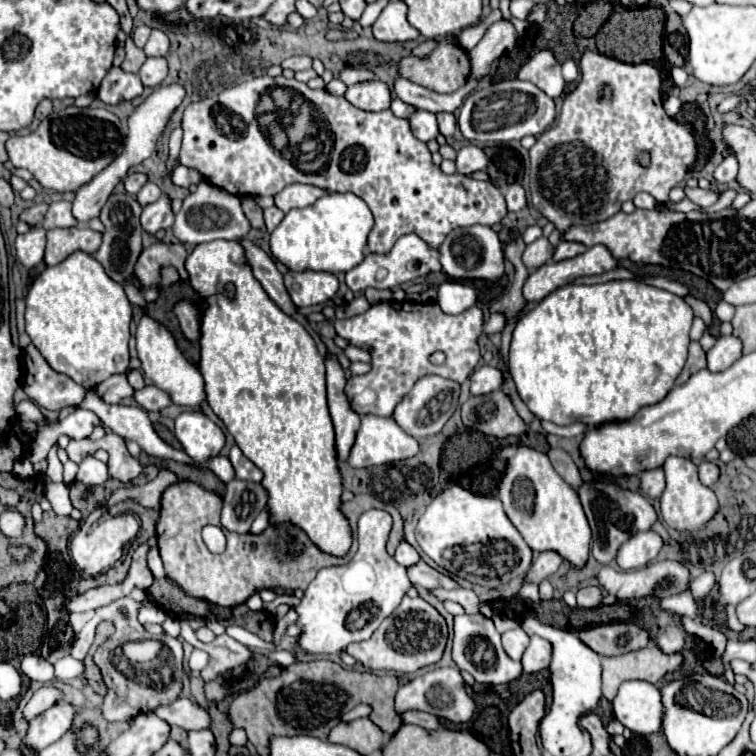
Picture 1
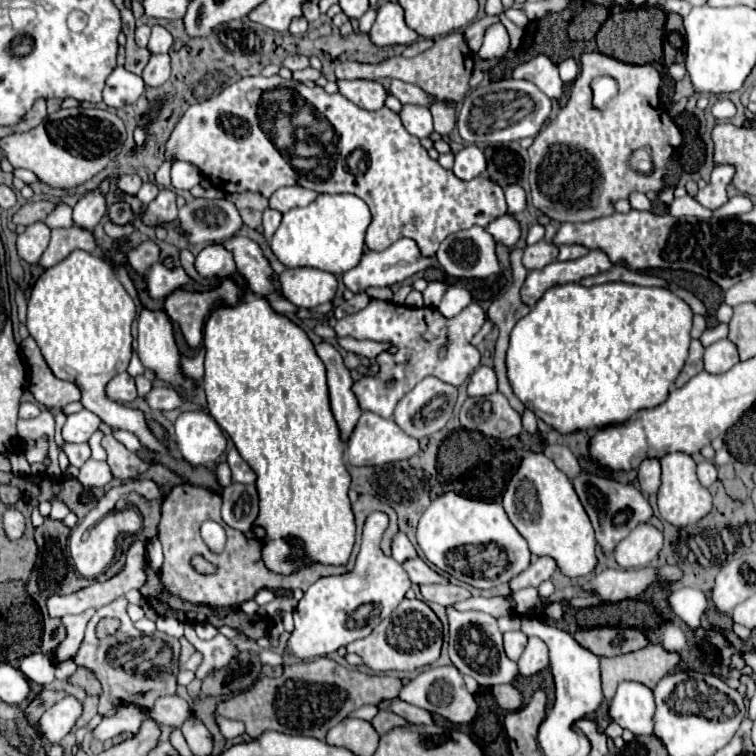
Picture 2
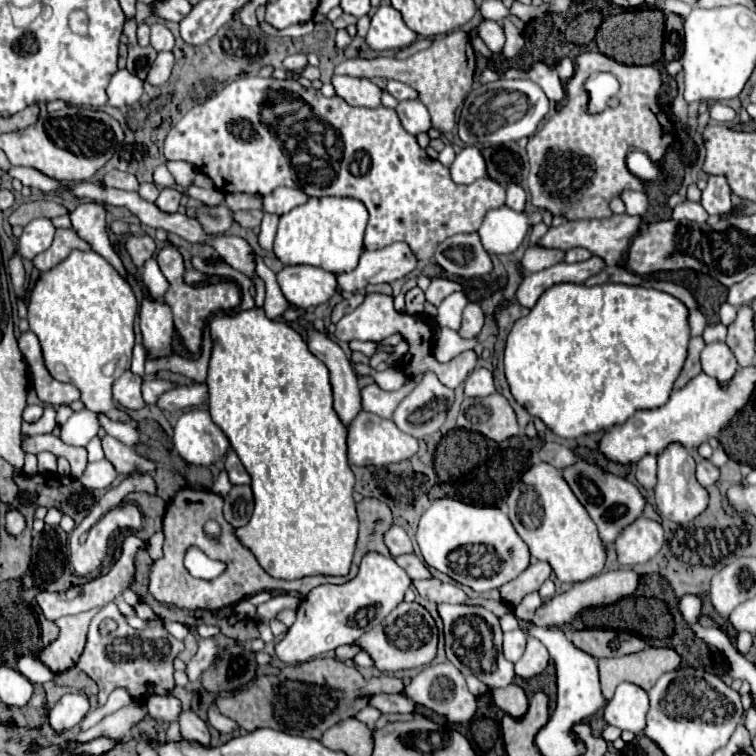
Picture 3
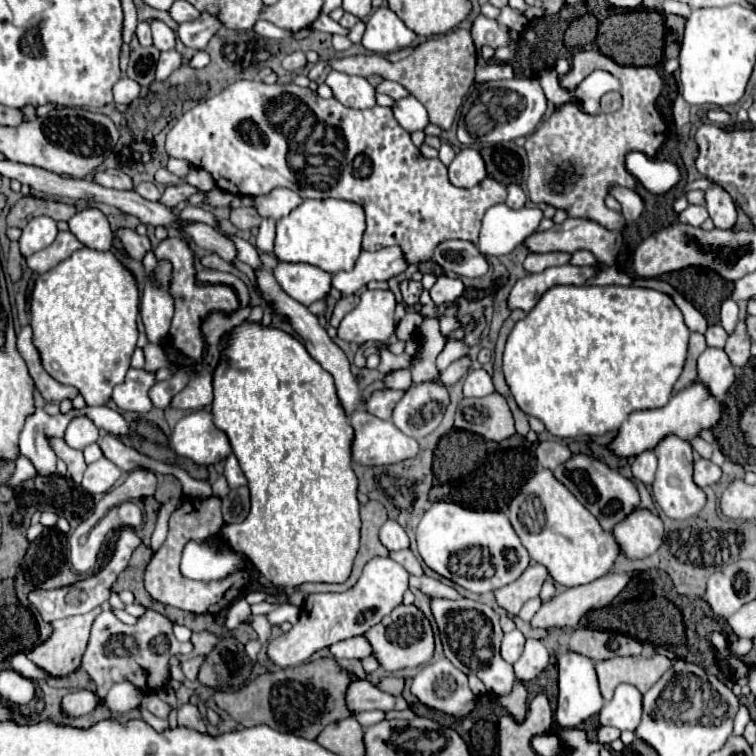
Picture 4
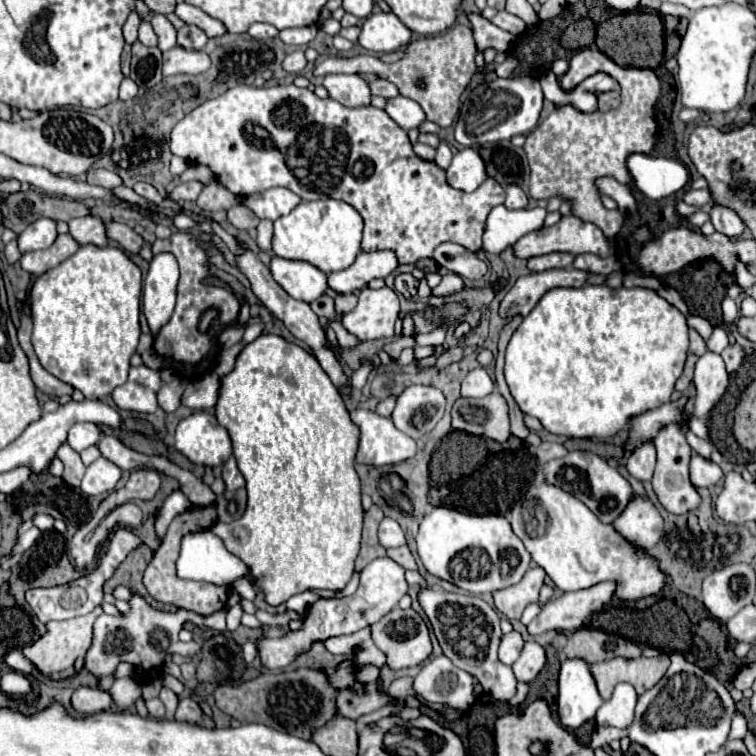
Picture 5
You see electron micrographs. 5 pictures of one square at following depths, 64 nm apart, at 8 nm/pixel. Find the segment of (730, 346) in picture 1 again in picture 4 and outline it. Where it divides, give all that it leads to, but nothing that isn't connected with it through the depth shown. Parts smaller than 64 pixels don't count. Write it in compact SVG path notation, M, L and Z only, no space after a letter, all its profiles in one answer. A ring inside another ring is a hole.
M706 348L698 358L698 380L708 384L714 396L724 396L736 380L738 370L730 362L724 348Z

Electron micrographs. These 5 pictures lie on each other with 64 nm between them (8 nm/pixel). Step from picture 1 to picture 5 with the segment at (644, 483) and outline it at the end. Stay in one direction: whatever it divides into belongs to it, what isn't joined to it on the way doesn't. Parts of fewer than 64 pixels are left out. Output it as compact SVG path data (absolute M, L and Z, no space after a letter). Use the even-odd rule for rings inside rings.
M646 442L634 452L630 452L628 462L626 462L626 470L640 482L652 480L654 466L656 466L656 448L652 442Z

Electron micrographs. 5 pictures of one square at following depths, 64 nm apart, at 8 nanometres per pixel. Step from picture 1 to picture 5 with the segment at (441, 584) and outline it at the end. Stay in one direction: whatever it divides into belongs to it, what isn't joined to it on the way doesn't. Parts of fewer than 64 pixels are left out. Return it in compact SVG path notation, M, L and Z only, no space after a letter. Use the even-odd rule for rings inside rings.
M408 546L390 548L390 550L388 550L388 556L390 556L394 562L398 562L400 566L404 566L406 570L418 570L418 566L416 566L416 560L414 560L414 556L410 554Z

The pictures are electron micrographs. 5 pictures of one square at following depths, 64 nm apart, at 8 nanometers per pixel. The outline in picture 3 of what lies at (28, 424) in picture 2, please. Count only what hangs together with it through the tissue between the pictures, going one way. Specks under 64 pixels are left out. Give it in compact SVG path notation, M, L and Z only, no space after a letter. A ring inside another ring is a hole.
M44 406L44 414L40 420L34 422L34 434L50 434L56 428L56 410L52 406Z

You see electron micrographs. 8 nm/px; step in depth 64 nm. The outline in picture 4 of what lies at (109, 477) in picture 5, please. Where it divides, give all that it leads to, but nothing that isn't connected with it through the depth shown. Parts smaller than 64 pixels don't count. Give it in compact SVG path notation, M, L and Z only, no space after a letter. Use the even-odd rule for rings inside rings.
M100 458L98 462L88 464L82 478L82 488L92 494L104 494L114 486L118 478L120 470L116 468L116 464L112 464L108 458Z

